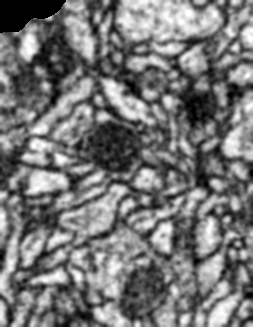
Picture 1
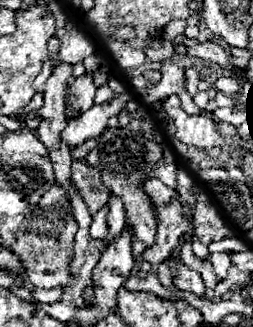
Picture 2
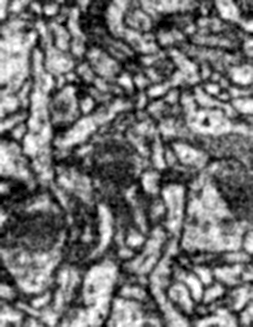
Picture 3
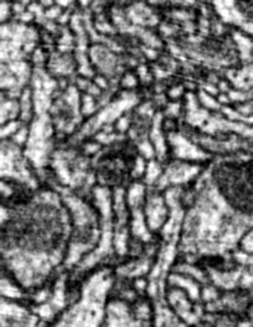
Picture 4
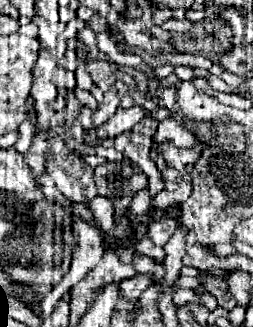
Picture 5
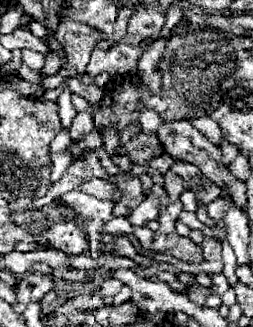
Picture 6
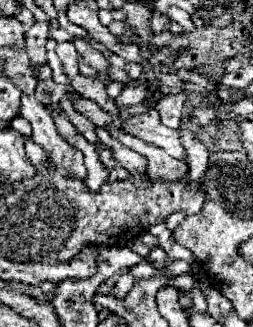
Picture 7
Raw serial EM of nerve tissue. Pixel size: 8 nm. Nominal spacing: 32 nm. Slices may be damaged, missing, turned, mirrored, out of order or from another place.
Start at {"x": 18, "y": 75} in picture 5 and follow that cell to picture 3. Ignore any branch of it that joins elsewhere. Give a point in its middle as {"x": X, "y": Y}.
{"x": 4, "y": 68}

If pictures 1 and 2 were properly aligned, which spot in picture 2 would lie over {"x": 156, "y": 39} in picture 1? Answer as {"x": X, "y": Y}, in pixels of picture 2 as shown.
{"x": 35, "y": 75}

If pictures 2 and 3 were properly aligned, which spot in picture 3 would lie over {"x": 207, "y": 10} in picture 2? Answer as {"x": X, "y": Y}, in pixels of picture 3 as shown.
{"x": 220, "y": 0}

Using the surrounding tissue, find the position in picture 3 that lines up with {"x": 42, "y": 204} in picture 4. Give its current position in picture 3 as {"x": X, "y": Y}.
{"x": 40, "y": 205}

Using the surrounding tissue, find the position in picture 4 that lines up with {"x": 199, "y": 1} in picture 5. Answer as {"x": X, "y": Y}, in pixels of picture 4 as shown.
{"x": 204, "y": 16}

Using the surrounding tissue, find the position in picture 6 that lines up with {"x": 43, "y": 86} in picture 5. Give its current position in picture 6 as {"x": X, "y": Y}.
{"x": 234, "y": 222}

